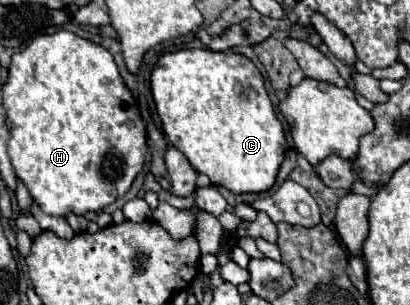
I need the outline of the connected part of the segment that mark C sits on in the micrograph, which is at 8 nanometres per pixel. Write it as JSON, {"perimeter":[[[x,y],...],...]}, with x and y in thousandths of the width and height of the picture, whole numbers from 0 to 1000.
{"perimeter":[[[505,157],[398,177],[368,243],[368,302],[407,459],[456,511],[476,564],[500,570],[520,603],[549,610],[573,636],[646,630],[666,610],[695,505],[695,439],[666,367],[641,249],[607,190]]]}

